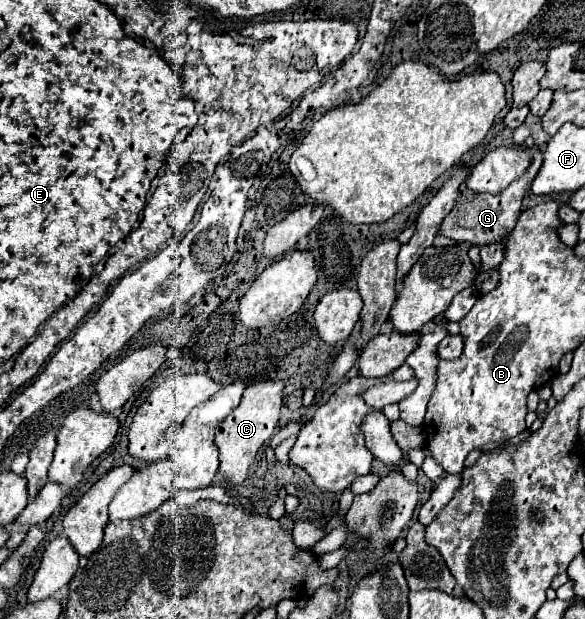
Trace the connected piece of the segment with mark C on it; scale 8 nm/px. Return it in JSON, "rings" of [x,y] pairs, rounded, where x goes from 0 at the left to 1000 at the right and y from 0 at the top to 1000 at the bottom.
{"rings":[[[465,614],[424,624],[414,637],[410,656],[373,685],[369,691],[369,721],[376,730],[373,763],[383,766],[386,779],[393,779],[397,785],[410,785],[424,772],[427,753],[434,750],[441,727],[465,708],[482,662],[482,627],[485,627],[482,617]]]}

